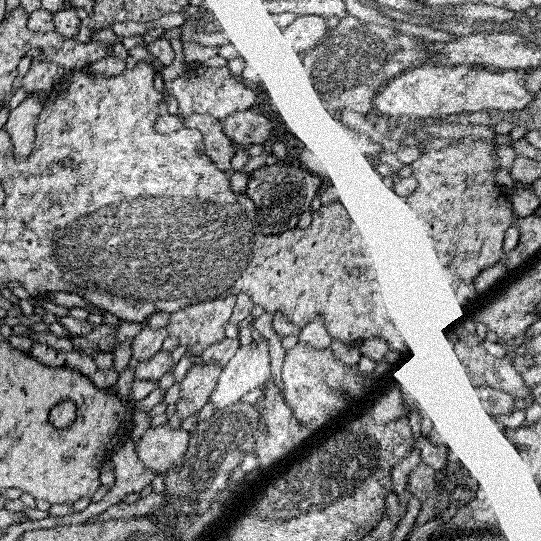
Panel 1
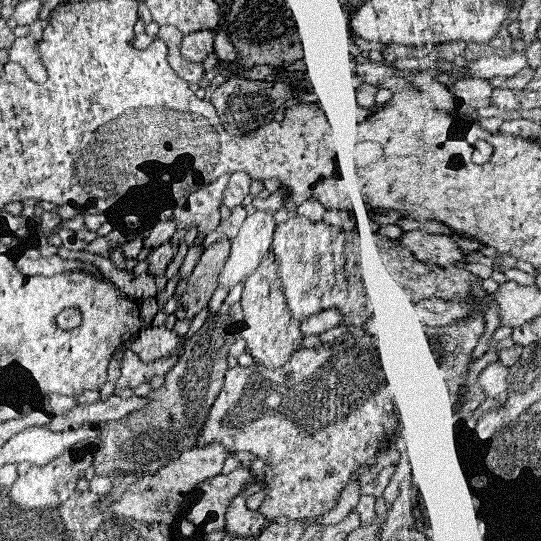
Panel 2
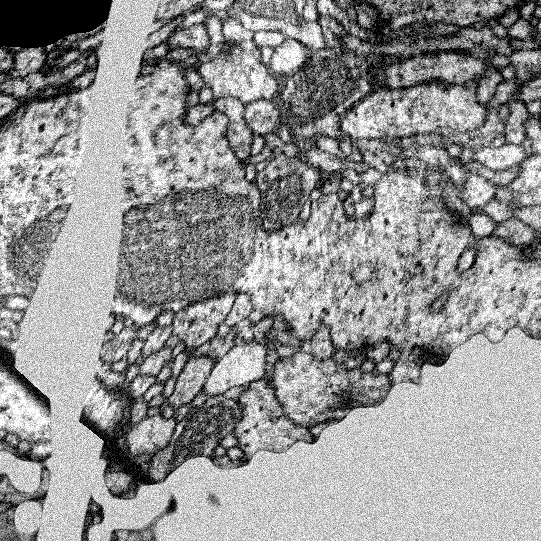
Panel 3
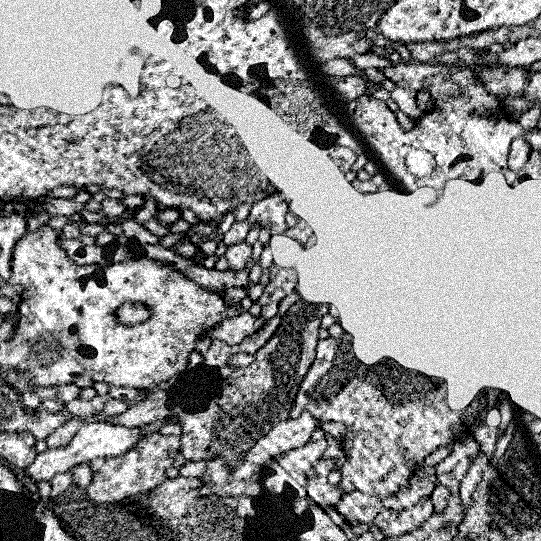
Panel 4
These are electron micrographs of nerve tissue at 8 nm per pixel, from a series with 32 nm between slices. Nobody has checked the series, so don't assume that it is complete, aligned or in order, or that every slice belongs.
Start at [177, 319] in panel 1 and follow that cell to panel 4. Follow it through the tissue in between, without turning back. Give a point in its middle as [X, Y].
[272, 212]

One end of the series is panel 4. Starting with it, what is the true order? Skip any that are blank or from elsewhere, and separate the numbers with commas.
4, 2, 3, 1

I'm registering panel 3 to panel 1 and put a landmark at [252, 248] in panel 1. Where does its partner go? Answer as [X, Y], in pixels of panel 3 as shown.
[255, 244]

